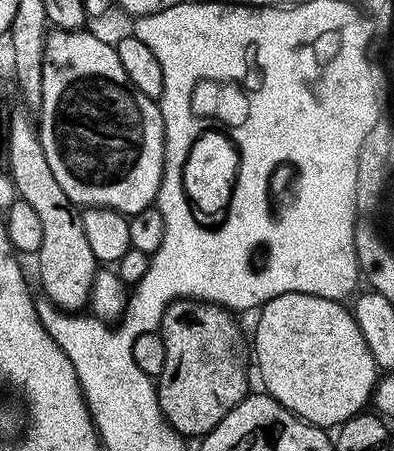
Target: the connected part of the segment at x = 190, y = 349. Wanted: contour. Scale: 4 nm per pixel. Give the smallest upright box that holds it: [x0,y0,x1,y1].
[156,299,250,435]

